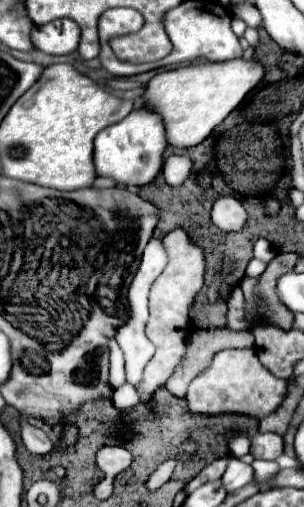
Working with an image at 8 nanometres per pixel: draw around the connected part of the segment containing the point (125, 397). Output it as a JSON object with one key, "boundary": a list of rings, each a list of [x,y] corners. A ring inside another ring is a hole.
{"boundary":[[[125,383],[125,385],[123,385],[119,391],[115,391],[115,395],[113,395],[113,403],[115,403],[115,407],[119,407],[119,413],[121,413],[121,415],[127,413],[131,407],[135,407],[137,401],[139,401],[137,391],[131,389],[129,383]]]}

